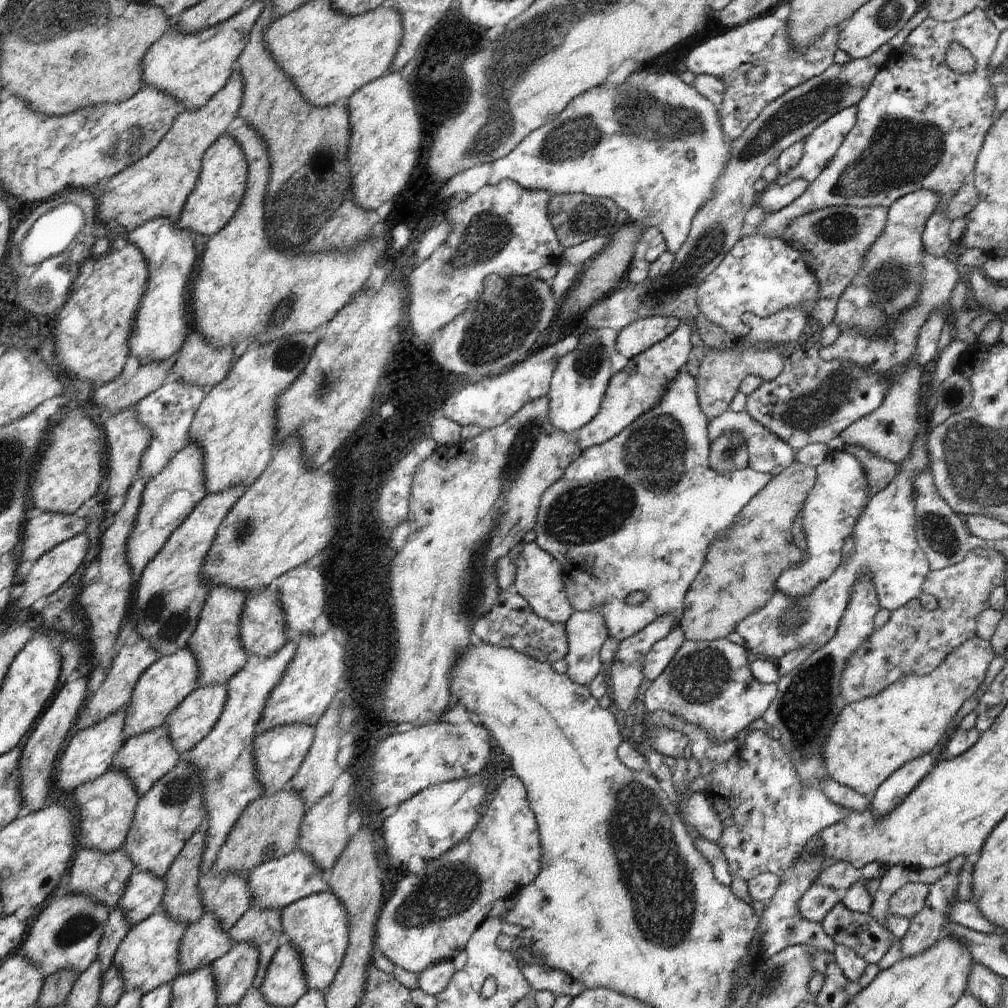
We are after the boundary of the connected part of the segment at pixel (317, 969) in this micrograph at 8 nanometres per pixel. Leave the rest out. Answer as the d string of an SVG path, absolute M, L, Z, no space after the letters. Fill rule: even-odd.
M326 891L289 904L281 910L281 919L283 939L300 952L300 962L302 962L308 990L326 992L334 982L334 977L348 948L349 922L346 908L332 892Z

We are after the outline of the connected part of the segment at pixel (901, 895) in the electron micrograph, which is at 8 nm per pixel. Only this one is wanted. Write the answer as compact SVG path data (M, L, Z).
M908 883L892 894L889 900L889 912L894 916L911 919L924 906L928 896L929 885L924 883Z

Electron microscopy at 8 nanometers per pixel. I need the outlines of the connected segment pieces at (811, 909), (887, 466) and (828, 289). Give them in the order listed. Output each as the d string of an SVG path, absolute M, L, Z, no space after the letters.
M814 883L798 902L798 912L804 920L822 922L834 905L843 901L844 895L845 890L832 890Z
M850 445L845 448L845 451L848 454L852 454L860 462L864 472L866 472L866 478L868 478L868 498L876 496L896 476L898 471L897 464L886 462L886 460L882 460L878 456L871 455L865 447L860 448Z
M826 207L792 220L782 232L780 240L798 250L820 282L820 298L812 308L812 320L828 326L834 321L836 306L846 286L854 280L856 272L864 266L866 250L884 232L887 222L887 208L880 207Z

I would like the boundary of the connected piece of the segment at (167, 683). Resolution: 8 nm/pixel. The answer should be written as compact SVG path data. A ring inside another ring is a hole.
M184 647L174 654L159 657L142 673L125 706L124 742L164 725L170 712L182 702L182 699L197 689L196 682L198 682L198 662L188 648Z

